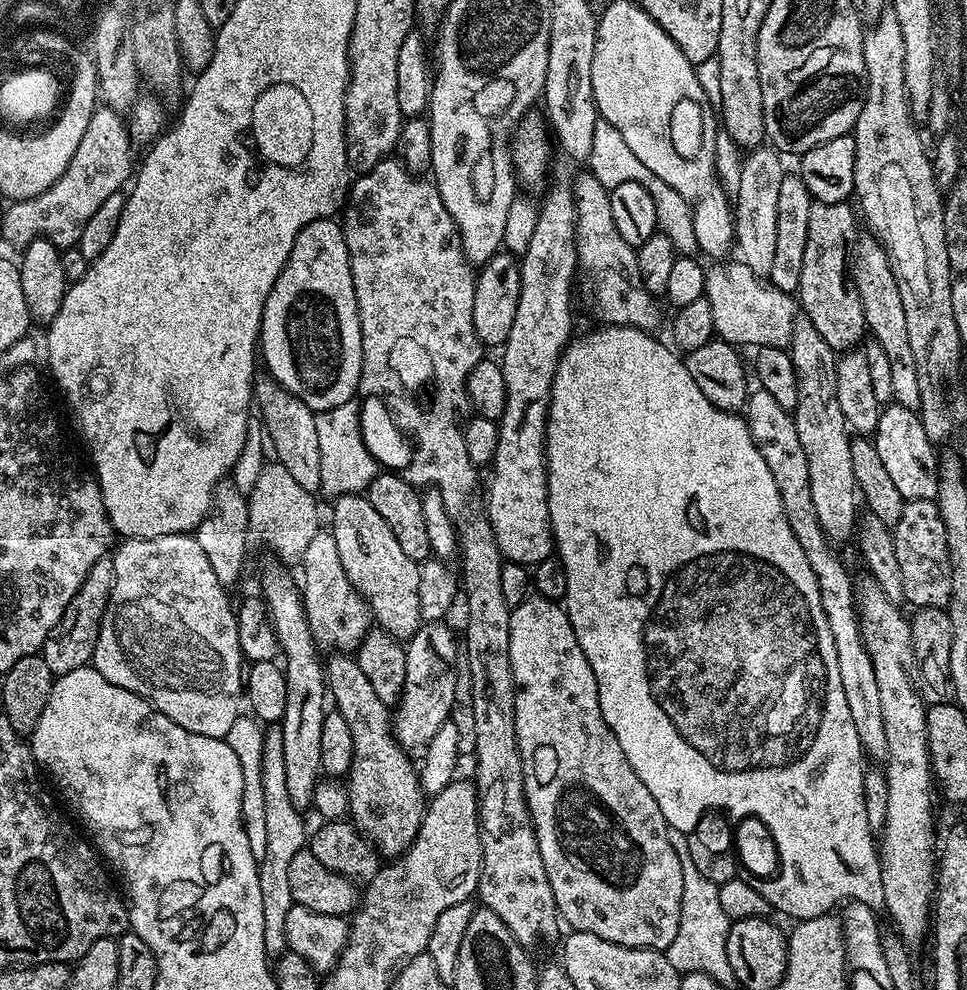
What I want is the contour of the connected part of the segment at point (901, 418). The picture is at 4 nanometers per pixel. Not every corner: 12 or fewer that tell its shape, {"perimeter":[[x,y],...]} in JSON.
{"perimeter":[[895,402],[874,443],[898,494],[935,500],[938,452],[919,415]]}

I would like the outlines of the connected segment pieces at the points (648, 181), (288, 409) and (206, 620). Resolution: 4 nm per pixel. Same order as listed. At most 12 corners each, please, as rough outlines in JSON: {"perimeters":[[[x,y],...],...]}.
{"perimeters":[[[597,119],[586,164],[611,190],[641,184],[677,253],[697,251],[692,209]],[[267,374],[254,404],[275,459],[319,493],[316,413]],[[195,535],[125,539],[91,667],[194,734],[242,714]]]}

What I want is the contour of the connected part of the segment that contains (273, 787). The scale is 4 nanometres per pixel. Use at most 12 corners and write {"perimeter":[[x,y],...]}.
{"perimeter":[[263,729],[266,854],[258,863],[264,950],[288,951],[290,861],[306,846],[286,791],[282,730]]}

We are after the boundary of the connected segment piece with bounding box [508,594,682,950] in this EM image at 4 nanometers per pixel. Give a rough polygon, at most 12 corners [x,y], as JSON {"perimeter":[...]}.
{"perimeter":[[509,611],[524,798],[559,919],[678,934],[682,866],[567,611]]}

